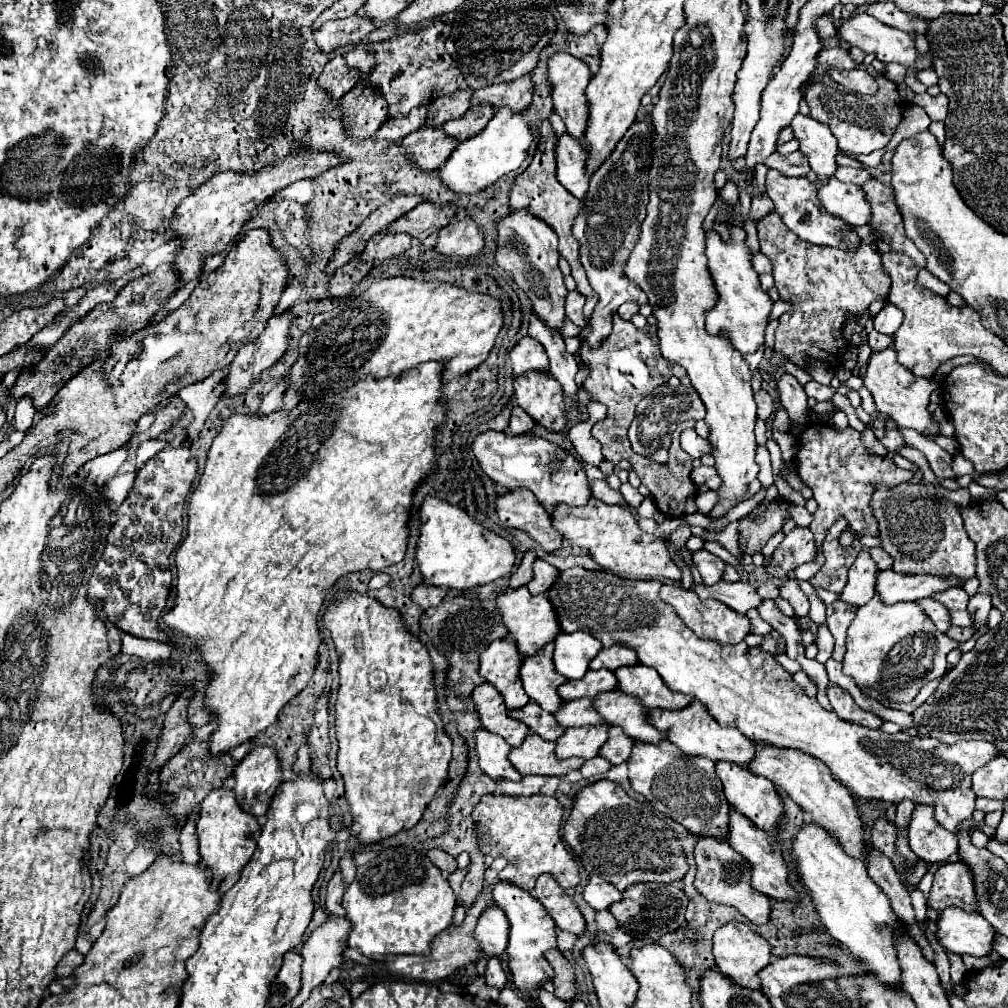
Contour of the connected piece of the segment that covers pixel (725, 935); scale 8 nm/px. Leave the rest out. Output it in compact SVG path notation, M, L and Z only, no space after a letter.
M730 922L730 924L724 924L722 928L718 928L718 932L714 934L714 958L716 958L718 970L742 988L760 990L758 972L770 964L770 956L772 956L770 944L746 924Z

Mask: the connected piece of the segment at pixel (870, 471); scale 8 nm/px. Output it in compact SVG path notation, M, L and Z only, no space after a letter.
M812 422L800 434L796 468L798 468L798 476L806 486L812 488L814 500L818 502L818 512L814 514L814 522L810 524L818 554L822 554L822 542L830 526L838 518L844 518L850 524L850 528L856 532L878 536L878 522L874 520L868 506L870 492L874 492L878 484L896 486L914 478L912 470L898 468L890 456L872 454L864 446L862 434L856 432L854 428L834 430L828 422Z

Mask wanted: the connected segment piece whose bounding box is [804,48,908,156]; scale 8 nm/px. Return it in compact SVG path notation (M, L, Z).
M830 48L822 52L822 60L818 60L818 68L814 72L814 84L806 88L806 96L804 100L810 106L810 116L820 120L822 124L828 124L832 134L838 138L838 148L840 150L850 150L854 156L858 154L870 154L874 150L884 148L896 126L902 120L902 112L908 104L904 104L904 100L898 94L898 86L888 80L884 74L874 72L874 78L878 82L878 94L874 96L858 96L854 92L846 92L842 86L834 84L828 76L826 70L828 66L836 66L836 68L860 68L860 64L856 64L850 58L850 52L844 48Z

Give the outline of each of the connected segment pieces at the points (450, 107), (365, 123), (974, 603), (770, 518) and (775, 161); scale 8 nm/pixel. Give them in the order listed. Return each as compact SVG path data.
M460 90L454 94L446 94L438 100L432 100L430 108L428 108L428 120L426 126L442 126L452 118L464 116L466 110L470 108L470 98L472 98L472 90Z
M360 82L358 86L354 86L346 96L342 96L340 100L342 104L342 116L344 116L344 122L348 124L346 132L350 136L356 136L356 138L370 138L376 134L376 130L386 122L388 118L388 104L384 100L384 96L372 88L372 84L366 84L366 82Z
M978 592L978 594L974 594L972 598L970 598L970 604L968 604L968 608L970 608L970 612L972 612L972 616L974 616L974 630L978 630L978 628L982 628L982 626L986 626L988 624L988 612L990 612L990 608L992 608L992 602L990 602L990 594L982 594L982 592Z
M780 494L764 506L764 514L758 518L744 516L738 520L738 544L742 554L762 552L766 542L782 530L784 522L790 518L788 500Z
M774 152L764 160L764 164L786 176L806 176L810 172L810 166L806 162L806 156L802 156L802 152L794 152L788 156L780 156L778 152Z

